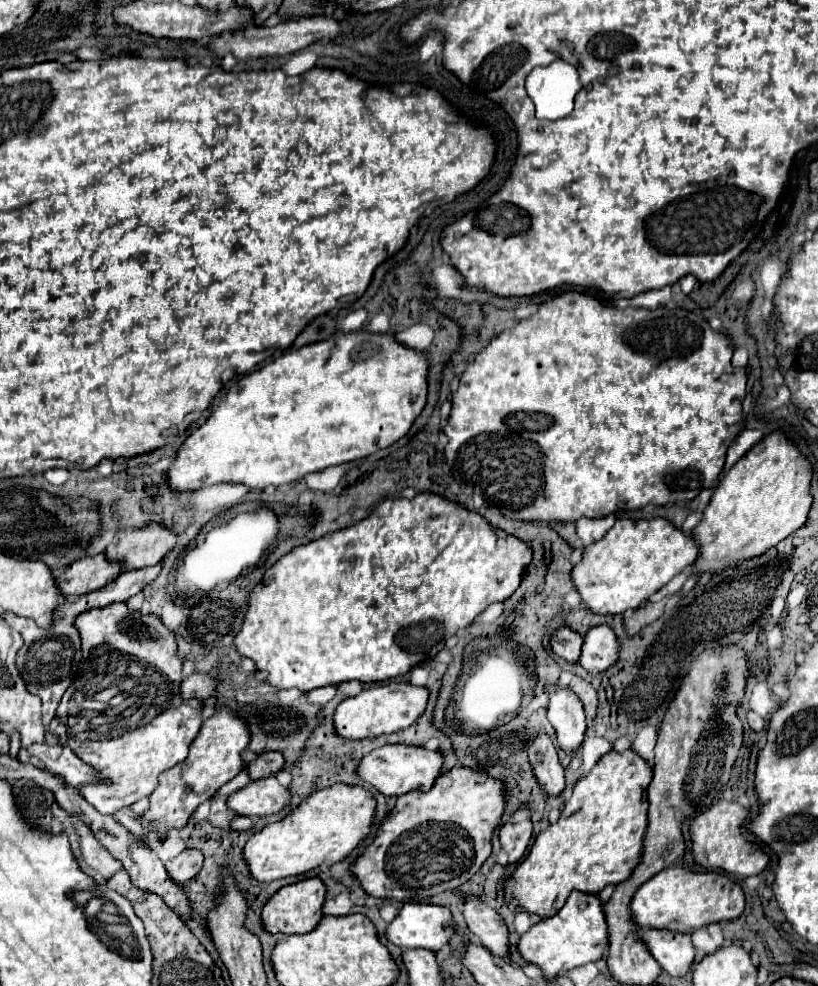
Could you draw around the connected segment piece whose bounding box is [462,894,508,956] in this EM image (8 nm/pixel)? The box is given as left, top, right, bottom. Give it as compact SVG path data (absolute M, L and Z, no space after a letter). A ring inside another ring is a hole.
M468 894L464 896L462 914L470 932L478 936L492 954L508 954L508 928L492 906L482 902L478 896Z

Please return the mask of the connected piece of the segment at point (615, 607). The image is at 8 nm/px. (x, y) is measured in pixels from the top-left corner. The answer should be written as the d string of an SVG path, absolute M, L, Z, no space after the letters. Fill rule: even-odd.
M618 518L602 540L584 548L582 560L572 568L570 576L588 612L622 614L630 608L638 608L642 600L658 592L686 566L692 566L698 552L694 538L664 518Z

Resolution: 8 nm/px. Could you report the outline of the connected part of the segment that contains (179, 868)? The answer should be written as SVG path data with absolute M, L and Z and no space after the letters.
M184 850L176 858L168 860L164 866L166 866L168 876L176 884L184 884L184 882L192 880L200 872L200 868L202 868L202 852L200 850Z

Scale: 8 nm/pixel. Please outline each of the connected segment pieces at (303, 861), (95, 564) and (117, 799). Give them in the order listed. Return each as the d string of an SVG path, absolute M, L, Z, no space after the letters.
M334 784L330 788L314 792L310 798L302 800L298 808L294 808L288 816L274 824L266 824L260 832L252 834L252 838L246 842L242 850L242 858L250 870L250 876L258 882L272 882L286 876L300 876L308 870L314 870L322 864L332 866L340 860L344 860L370 832L370 824L374 818L376 802L372 794L360 786L346 786L346 784Z
M104 554L94 558L80 558L62 576L56 578L56 588L62 596L78 596L98 590L118 576L118 564L106 560Z
M174 700L174 704L152 718L150 724L126 732L116 740L86 740L86 744L80 744L74 754L98 772L96 784L82 784L80 794L84 800L100 814L114 814L120 808L132 806L140 798L150 796L158 784L158 774L186 760L188 748L202 726L200 710L200 700Z

